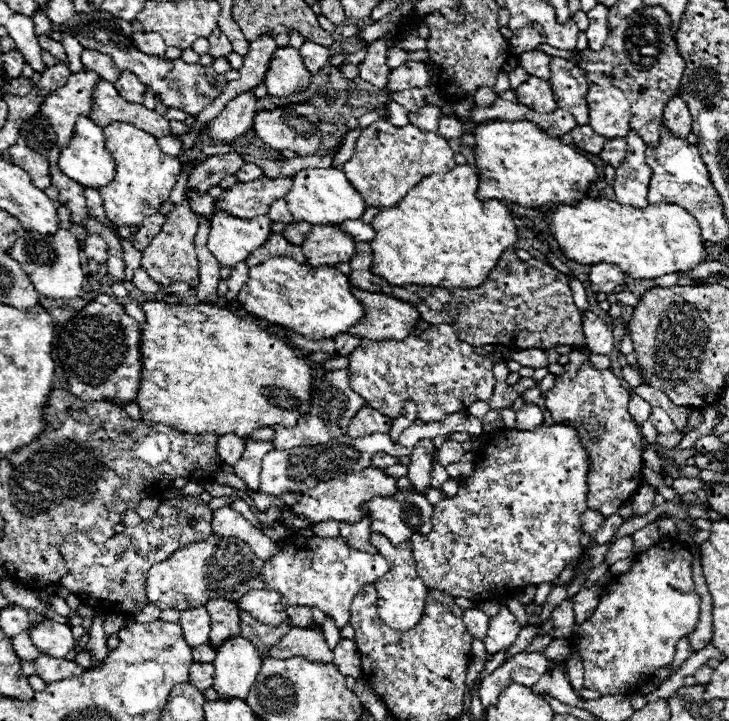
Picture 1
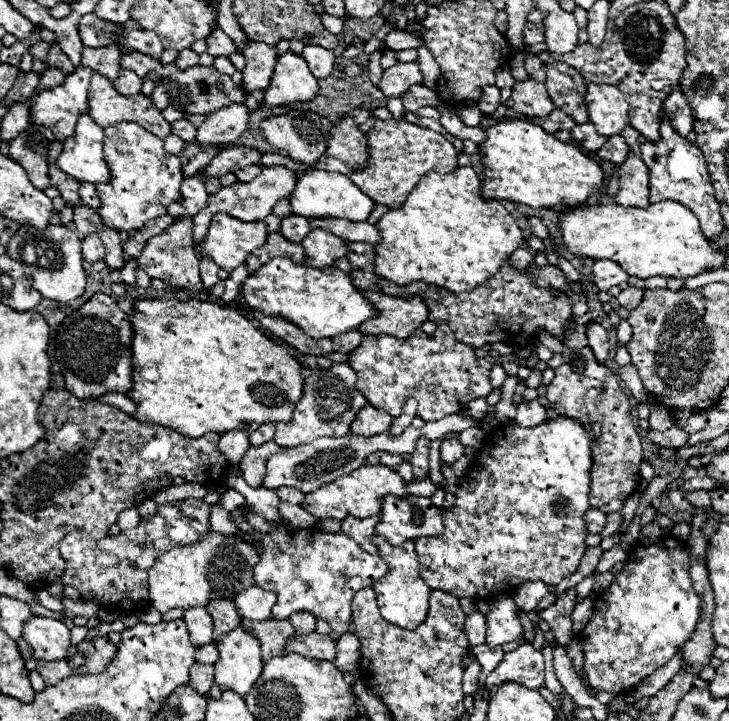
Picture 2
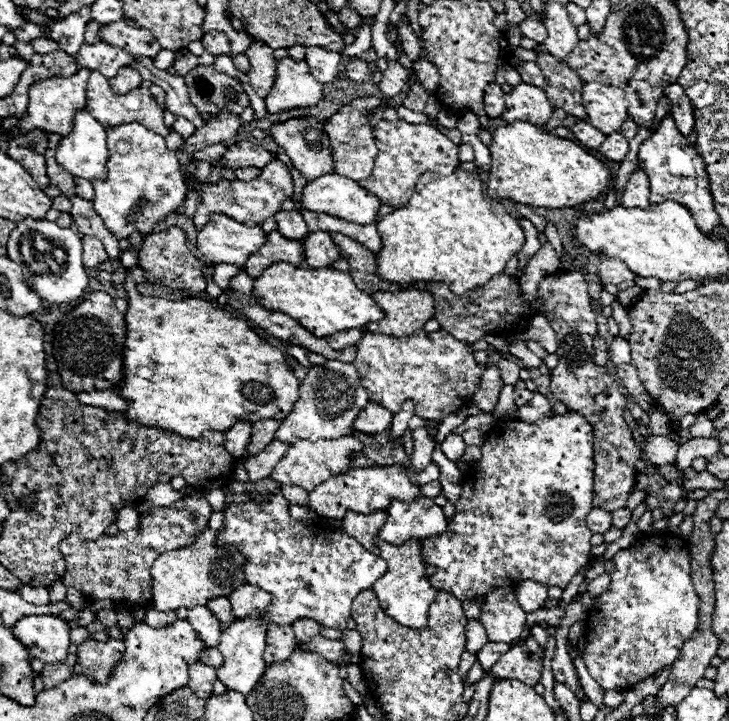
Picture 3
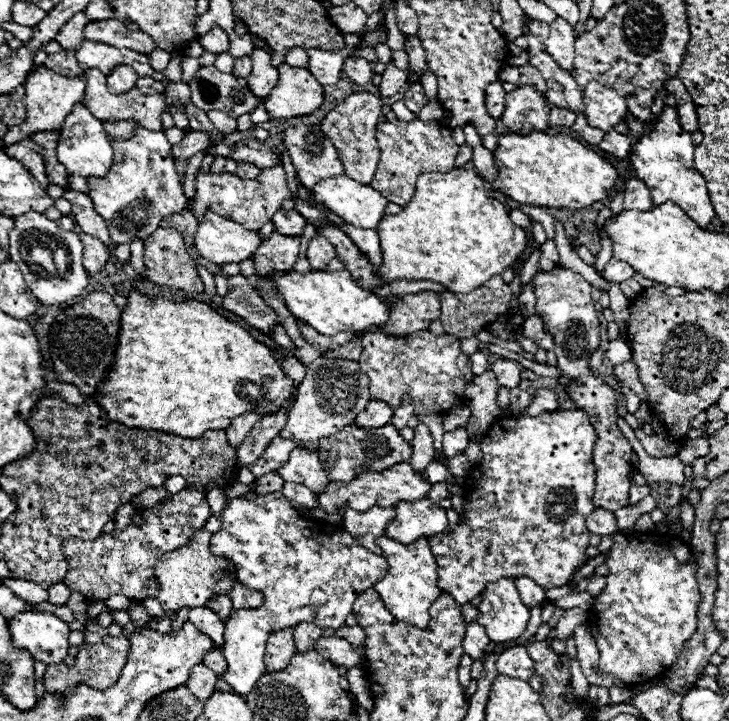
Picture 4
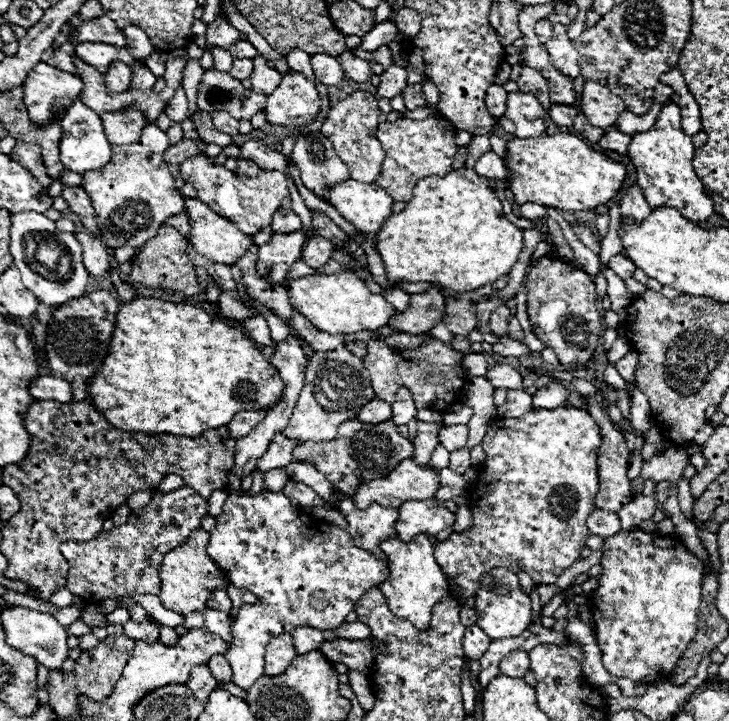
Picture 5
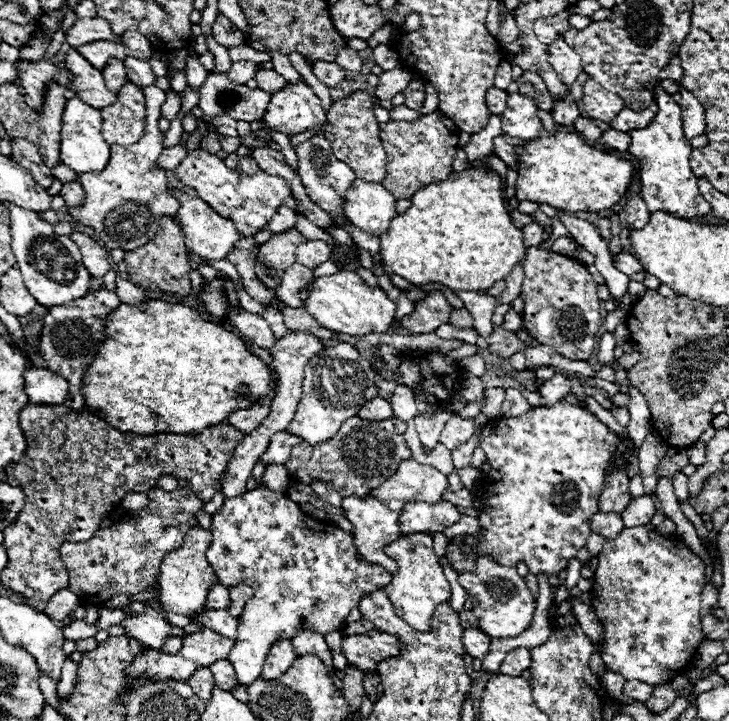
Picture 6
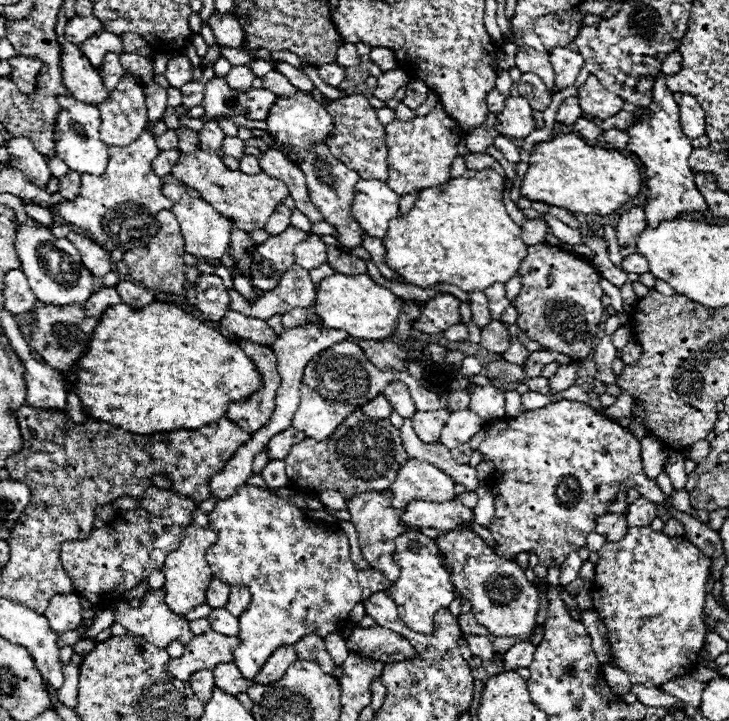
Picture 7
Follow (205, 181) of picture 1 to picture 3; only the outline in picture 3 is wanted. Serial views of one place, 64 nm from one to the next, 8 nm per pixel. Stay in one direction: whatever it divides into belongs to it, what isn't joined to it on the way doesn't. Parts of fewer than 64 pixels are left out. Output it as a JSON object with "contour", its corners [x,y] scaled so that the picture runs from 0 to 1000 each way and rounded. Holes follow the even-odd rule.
{"contour":[[[326,197],[321,202],[313,202],[310,214],[299,222],[299,227],[305,233],[335,233],[335,230],[351,230],[351,233],[362,233],[368,225],[373,225],[373,214],[346,197]]]}

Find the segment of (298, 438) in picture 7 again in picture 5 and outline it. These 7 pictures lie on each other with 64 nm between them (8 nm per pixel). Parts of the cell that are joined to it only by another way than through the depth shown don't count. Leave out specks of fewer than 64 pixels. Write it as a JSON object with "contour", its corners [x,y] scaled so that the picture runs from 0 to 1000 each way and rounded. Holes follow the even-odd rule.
{"contour":[[[381,599],[381,605],[376,605],[376,610],[370,613],[370,621],[359,632],[359,638],[354,638],[351,652],[368,655],[368,652],[376,652],[376,649],[390,649],[392,644],[398,644],[401,624],[406,619],[409,619],[409,610],[392,610],[392,605],[387,605]]]}

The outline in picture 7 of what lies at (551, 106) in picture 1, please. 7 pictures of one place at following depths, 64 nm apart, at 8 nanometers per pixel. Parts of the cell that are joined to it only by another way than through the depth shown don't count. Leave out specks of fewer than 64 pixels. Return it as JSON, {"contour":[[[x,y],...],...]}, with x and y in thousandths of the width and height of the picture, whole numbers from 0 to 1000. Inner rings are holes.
{"contour":[[[697,133],[691,153],[683,158],[680,180],[689,189],[697,189],[697,191],[722,191],[722,189],[727,189],[735,180],[735,169],[730,164],[730,155],[733,155],[733,150],[724,144],[722,136],[716,136],[716,133]]]}

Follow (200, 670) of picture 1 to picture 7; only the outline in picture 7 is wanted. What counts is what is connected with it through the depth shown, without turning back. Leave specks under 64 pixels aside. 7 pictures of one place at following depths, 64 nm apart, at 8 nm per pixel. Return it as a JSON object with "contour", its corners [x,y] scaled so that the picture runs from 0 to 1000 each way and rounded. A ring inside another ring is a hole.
{"contour":[[[277,929],[277,932],[266,932],[266,938],[261,938],[261,951],[266,957],[266,963],[277,971],[285,974],[291,968],[291,957],[294,957],[294,938],[291,929]]]}

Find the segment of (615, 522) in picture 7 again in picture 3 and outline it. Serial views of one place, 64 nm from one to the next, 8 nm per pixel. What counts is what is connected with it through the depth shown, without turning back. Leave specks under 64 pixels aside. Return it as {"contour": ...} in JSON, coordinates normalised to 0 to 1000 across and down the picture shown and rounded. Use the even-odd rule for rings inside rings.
{"contour":[[[812,705],[812,710],[804,716],[804,730],[815,741],[831,741],[837,735],[837,710],[826,705]]]}

